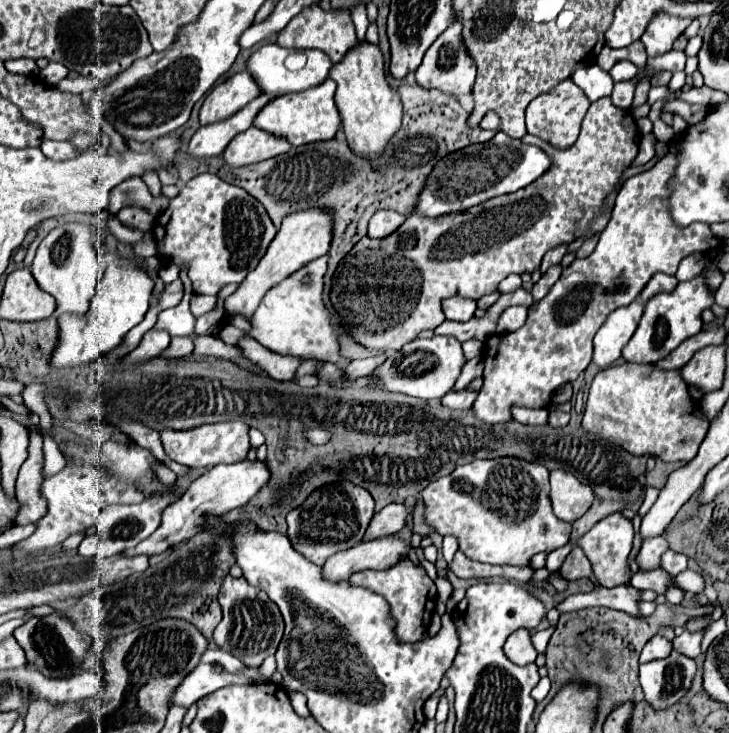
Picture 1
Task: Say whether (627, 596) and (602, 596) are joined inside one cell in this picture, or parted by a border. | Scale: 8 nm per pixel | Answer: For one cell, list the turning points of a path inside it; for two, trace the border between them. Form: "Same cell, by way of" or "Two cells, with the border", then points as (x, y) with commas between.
Same cell, by way of (614, 601)

